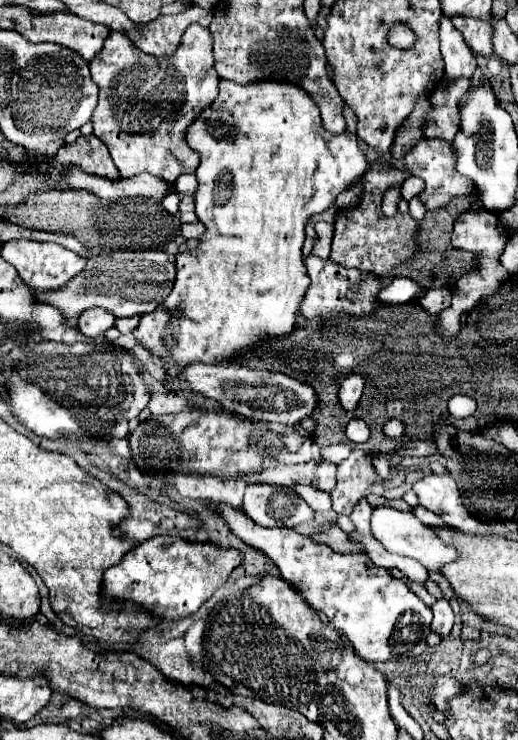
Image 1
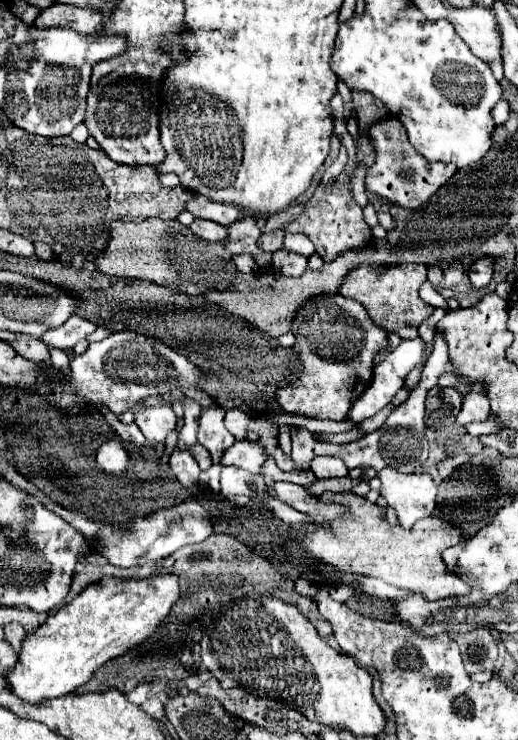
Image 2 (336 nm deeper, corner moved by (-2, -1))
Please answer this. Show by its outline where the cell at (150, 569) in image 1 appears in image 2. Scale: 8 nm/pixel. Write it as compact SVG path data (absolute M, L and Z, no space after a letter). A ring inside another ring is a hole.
M173 573L151 575L141 581L103 577L91 583L71 603L49 615L37 631L27 633L17 665L7 673L7 685L19 699L31 705L73 693L109 659L125 655L153 635L155 627L179 601L179 593L179 579Z

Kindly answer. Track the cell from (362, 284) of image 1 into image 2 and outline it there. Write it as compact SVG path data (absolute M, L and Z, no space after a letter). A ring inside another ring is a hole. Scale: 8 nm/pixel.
M287 233L285 247L291 251L297 251L301 255L307 255L307 257L313 255L313 251L315 251L315 245L305 235L293 235L293 233Z

